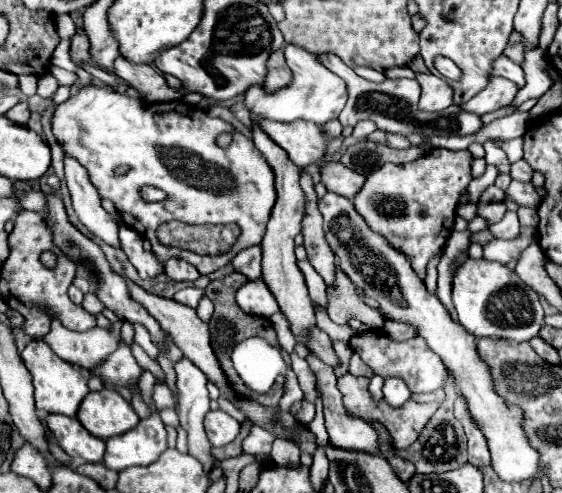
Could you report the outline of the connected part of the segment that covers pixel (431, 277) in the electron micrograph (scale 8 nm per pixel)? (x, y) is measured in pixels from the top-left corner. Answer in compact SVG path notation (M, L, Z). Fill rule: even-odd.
M436 258L432 264L428 264L428 276L426 276L426 288L428 288L428 292L430 294L434 294L436 292L436 278L438 278L438 272L436 272L436 266L438 266L438 260L440 258Z

